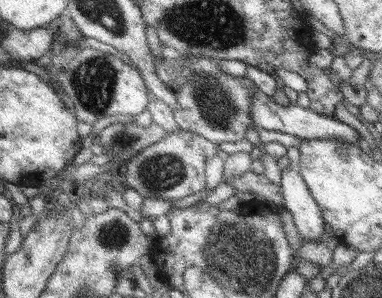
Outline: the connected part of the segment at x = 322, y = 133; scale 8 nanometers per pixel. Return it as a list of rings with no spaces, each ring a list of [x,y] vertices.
[[[256,88],[256,97],[251,105],[251,122],[255,124],[255,129],[265,129],[273,132],[290,134],[302,140],[340,140],[341,142],[357,142],[359,140],[356,130],[334,119],[331,116],[321,115],[299,105],[289,105],[283,107],[275,103],[271,96],[267,96]]]

